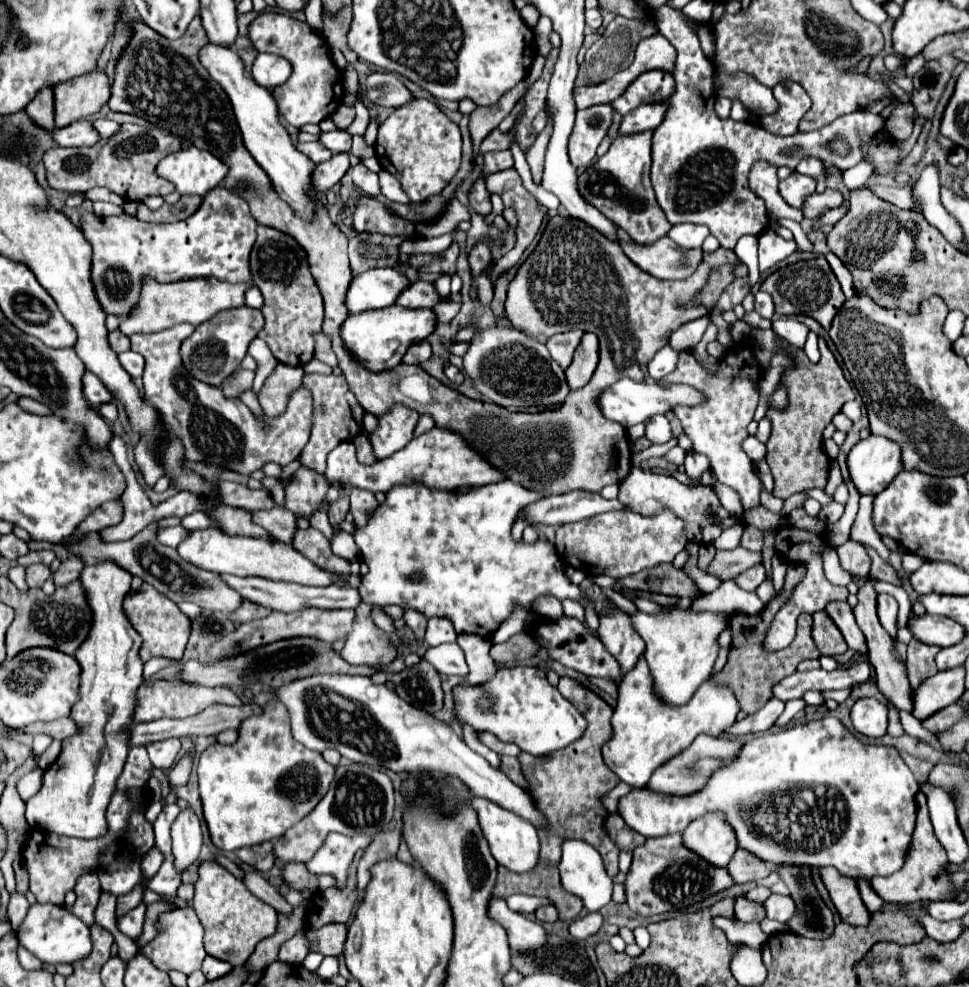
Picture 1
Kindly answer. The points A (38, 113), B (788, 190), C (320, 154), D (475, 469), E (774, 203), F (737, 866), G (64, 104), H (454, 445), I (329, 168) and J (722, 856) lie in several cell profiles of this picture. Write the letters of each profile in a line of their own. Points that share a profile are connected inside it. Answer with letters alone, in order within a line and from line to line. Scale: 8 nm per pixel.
A
B
C
D H
E
F
G
I
J

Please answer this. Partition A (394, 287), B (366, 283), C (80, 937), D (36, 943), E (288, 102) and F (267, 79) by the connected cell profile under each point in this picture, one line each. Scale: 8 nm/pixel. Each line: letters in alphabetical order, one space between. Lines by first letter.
A B
C D
E
F

